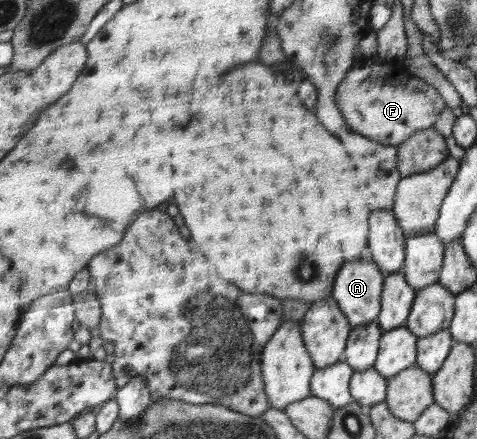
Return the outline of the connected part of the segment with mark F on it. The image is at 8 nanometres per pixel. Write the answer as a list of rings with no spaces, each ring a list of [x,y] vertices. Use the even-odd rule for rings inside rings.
[[[364,58],[348,71],[334,99],[348,130],[394,147],[406,142],[415,132],[433,127],[446,106],[438,90],[430,84],[410,76],[404,80],[404,74],[402,78],[398,74],[396,84],[384,64],[364,64]]]

